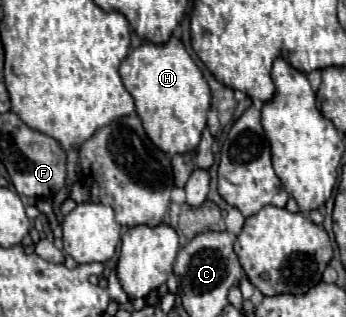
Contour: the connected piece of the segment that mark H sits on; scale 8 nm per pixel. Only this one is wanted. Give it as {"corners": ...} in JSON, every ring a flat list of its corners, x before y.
{"corners":[[172,35,160,45,146,41,132,49,120,65,120,77,134,97,136,111,156,147,170,155,176,151,194,151,198,147,200,135,206,127,210,87,178,37]]}

